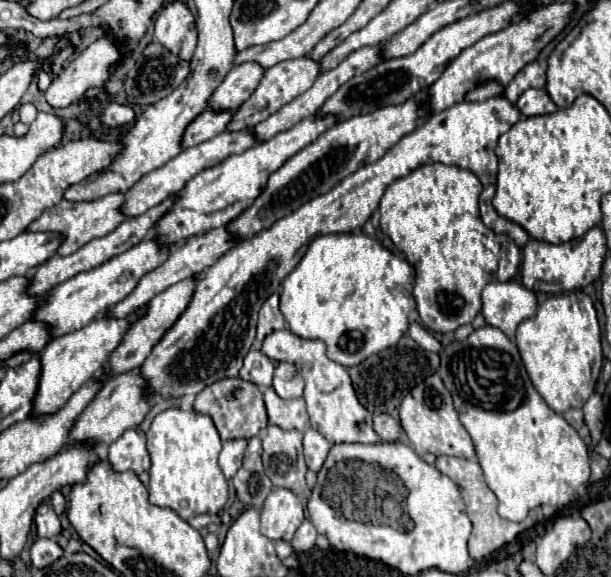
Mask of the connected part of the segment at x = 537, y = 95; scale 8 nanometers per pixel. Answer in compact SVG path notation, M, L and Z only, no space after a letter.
M529 88L525 90L519 100L517 100L517 108L523 116L537 116L537 114L549 114L555 112L557 106L553 104L553 100L549 98L549 94L545 90L535 90Z

